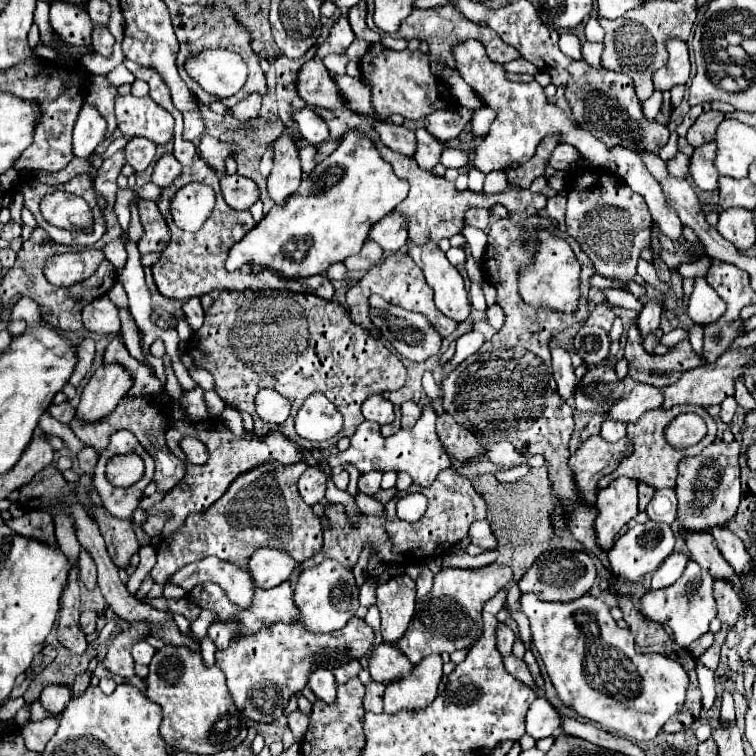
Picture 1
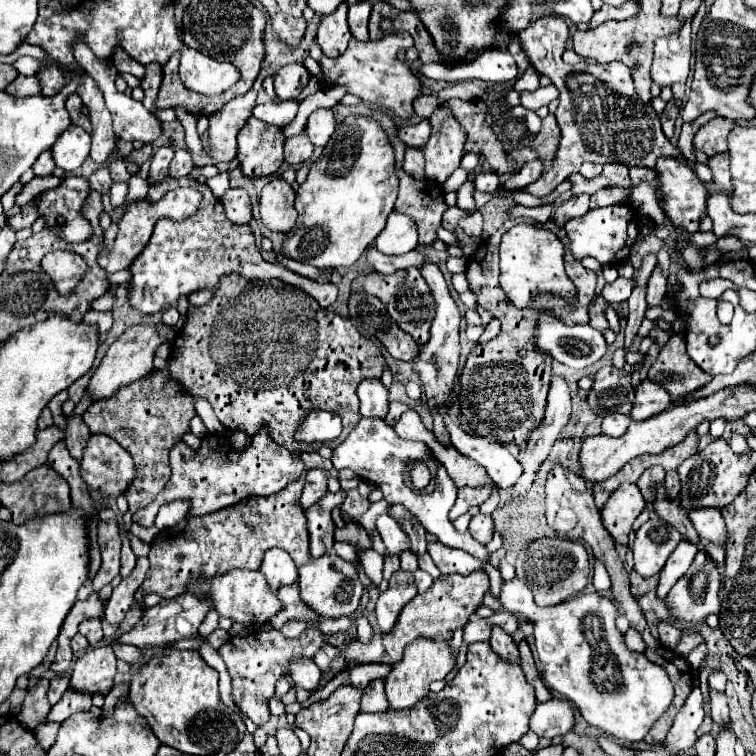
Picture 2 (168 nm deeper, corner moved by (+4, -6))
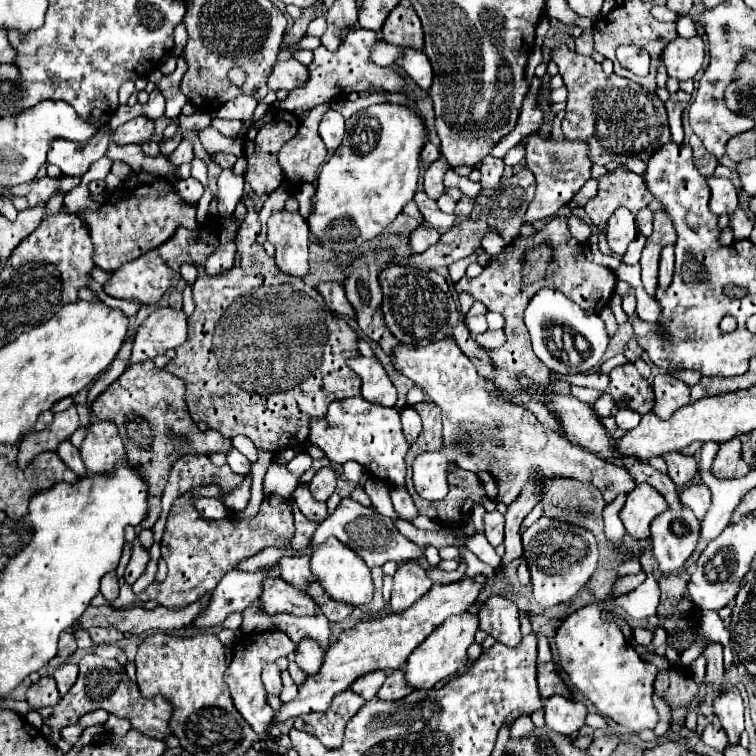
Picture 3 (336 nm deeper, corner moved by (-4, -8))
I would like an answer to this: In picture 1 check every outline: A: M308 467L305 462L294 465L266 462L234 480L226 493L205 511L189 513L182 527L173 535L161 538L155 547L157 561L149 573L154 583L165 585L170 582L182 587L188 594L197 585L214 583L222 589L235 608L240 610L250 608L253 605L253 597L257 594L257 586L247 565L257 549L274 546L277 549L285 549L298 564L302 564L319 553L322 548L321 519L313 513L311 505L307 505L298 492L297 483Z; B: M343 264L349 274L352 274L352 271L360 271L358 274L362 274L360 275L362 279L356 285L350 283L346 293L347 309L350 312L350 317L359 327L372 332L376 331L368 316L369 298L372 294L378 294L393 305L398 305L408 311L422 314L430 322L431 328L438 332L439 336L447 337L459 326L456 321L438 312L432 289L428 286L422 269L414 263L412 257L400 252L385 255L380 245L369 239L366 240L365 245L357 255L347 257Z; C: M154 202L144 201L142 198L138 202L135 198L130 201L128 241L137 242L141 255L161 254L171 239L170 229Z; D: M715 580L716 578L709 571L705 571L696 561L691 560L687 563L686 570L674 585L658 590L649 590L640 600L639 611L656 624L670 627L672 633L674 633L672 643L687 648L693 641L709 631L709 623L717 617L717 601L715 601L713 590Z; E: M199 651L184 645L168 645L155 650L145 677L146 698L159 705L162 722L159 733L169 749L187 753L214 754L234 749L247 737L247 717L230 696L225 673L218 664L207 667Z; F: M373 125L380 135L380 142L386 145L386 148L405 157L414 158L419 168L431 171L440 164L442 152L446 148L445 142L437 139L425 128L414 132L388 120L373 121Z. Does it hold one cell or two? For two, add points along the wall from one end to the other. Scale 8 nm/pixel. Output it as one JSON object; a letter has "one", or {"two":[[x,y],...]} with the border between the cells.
{"A":{"two":[[246,568],[238,566],[230,560],[208,555],[182,566],[169,581]]},"B":{"two":[[386,255],[380,262],[361,273]]},"C":{"two":[[137,202],[136,208],[143,231],[137,241]]},"D":"one","E":"one","F":{"two":[[415,132],[416,151],[413,154],[414,157]]}}

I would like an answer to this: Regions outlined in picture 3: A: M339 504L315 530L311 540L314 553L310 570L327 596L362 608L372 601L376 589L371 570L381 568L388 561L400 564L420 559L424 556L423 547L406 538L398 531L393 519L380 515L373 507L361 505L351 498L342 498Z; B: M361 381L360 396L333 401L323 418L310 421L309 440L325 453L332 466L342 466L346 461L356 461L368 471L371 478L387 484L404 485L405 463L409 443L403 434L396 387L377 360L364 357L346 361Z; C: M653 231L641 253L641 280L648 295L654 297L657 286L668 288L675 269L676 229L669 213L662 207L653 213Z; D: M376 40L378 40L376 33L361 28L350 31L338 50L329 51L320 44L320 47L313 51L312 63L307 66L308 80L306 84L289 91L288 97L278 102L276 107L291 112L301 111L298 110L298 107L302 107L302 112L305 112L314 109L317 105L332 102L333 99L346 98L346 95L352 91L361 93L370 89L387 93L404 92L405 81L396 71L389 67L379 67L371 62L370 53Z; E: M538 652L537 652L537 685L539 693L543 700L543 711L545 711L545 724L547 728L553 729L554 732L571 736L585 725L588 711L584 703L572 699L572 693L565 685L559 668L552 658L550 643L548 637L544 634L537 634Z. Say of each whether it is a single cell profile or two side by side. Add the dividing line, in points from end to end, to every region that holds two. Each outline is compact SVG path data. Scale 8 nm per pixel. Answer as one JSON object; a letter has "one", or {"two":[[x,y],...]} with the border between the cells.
{"A":{"two":[[313,548],[333,535],[351,548],[370,570]]},"B":{"two":[[360,396],[370,402],[376,402],[385,406],[395,406]]},"C":{"two":[[674,244],[667,244],[660,252],[657,277],[659,285]]},"D":"one","E":{"two":[[571,698],[552,695],[543,700]]}}

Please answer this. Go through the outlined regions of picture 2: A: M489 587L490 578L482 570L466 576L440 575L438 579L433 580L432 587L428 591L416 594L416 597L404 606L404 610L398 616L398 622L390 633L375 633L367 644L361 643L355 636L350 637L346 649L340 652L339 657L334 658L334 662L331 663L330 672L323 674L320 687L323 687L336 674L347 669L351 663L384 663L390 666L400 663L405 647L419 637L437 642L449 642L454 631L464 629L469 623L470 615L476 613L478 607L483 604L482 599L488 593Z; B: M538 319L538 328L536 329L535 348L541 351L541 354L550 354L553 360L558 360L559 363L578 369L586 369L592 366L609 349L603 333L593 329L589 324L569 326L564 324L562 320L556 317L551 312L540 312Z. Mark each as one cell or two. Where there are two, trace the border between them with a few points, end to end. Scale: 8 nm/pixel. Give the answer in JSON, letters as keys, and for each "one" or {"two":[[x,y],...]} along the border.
{"A":"one","B":"one"}

